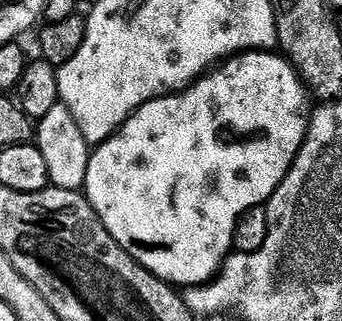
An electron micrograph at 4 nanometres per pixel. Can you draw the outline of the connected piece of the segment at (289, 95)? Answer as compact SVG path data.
M249 51L227 58L219 67L204 74L199 81L192 82L187 89L166 97L155 97L137 109L103 145L95 146L86 171L86 183L83 192L92 209L100 216L106 231L124 248L136 262L146 267L155 277L160 277L173 287L205 286L221 272L222 266L233 252L238 241L241 221L254 209L268 204L276 197L278 187L296 162L296 156L308 137L310 108L308 109L309 90L306 82L287 56L276 51Z

